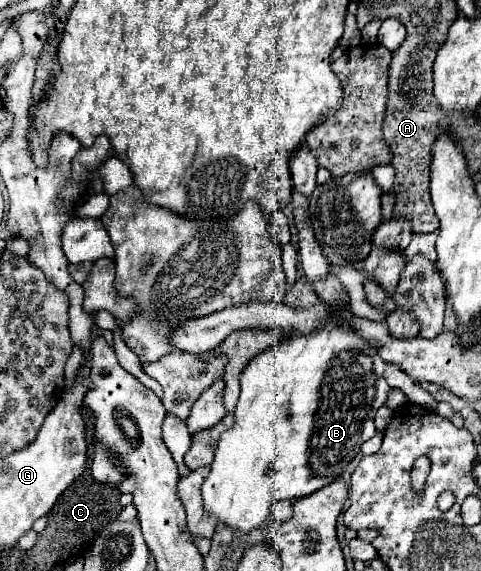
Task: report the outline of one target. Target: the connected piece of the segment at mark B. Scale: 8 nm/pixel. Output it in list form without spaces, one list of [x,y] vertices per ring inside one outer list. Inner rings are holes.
[[[328,323],[328,325],[316,329],[314,333],[308,333],[308,335],[294,333],[294,337],[282,339],[272,349],[266,349],[266,353],[260,353],[258,357],[254,357],[254,361],[250,361],[250,365],[246,365],[246,371],[242,371],[240,375],[241,392],[236,411],[234,411],[234,424],[220,435],[209,475],[202,485],[204,511],[208,515],[216,517],[218,525],[226,525],[230,529],[250,533],[252,529],[256,529],[256,527],[260,527],[262,523],[268,521],[270,507],[272,507],[274,501],[278,501],[278,499],[294,501],[294,499],[300,499],[300,497],[308,497],[314,491],[330,485],[332,481],[336,481],[344,473],[348,463],[360,453],[360,445],[376,433],[374,415],[376,415],[378,407],[382,407],[386,403],[386,397],[390,393],[390,385],[386,383],[386,379],[382,375],[384,365],[386,363],[380,359],[378,351],[372,345],[366,345],[366,341],[358,333],[350,331],[350,327],[346,327],[346,325],[332,325],[332,323]]]

